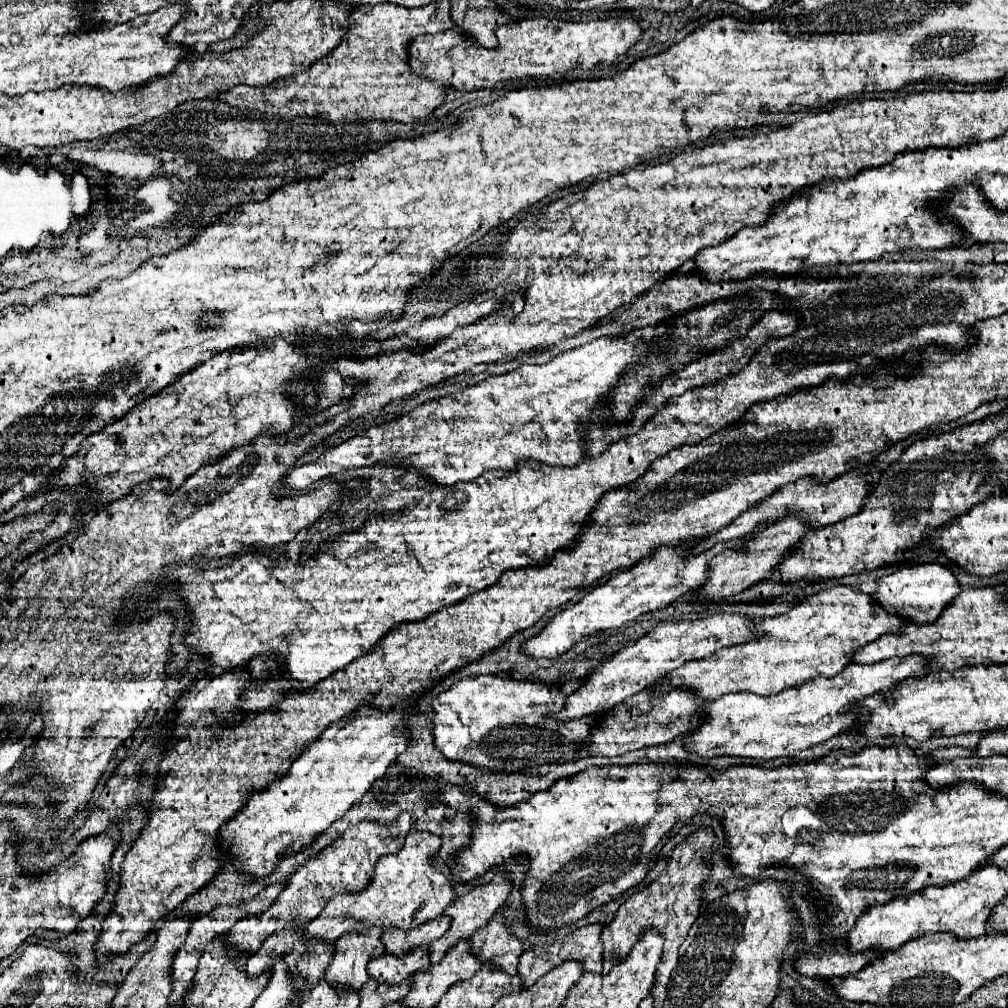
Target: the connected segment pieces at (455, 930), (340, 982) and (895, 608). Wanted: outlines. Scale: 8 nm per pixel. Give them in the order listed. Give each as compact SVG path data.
M496 872L496 876L494 876L492 882L474 886L472 892L468 892L466 896L456 898L456 900L444 910L444 914L452 918L452 924L450 924L448 932L446 932L442 938L438 938L436 942L432 942L432 944L428 946L428 948L430 948L430 960L432 960L432 962L440 962L440 958L448 952L450 946L454 946L454 944L456 944L458 940L462 940L462 938L470 938L478 928L486 926L488 920L496 914L496 910L506 902L506 898L508 898L510 892L512 892L512 880L508 878L508 872Z
M380 926L356 930L356 934L344 934L344 938L338 938L336 942L334 960L324 978L338 988L360 988L368 980L368 960L380 954L384 954Z
M914 564L898 568L896 572L884 576L878 580L880 588L872 594L872 598L882 604L888 612L902 614L904 618L912 618L912 622L934 622L944 606L948 606L956 594L960 592L960 584L954 576L954 572L948 566L942 564Z

